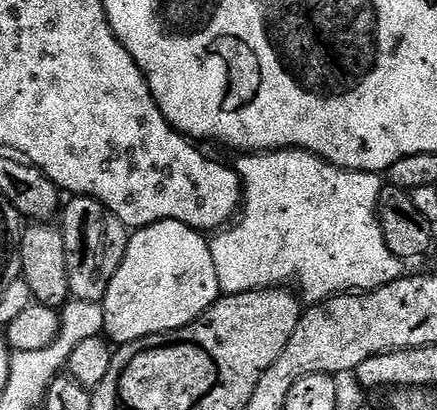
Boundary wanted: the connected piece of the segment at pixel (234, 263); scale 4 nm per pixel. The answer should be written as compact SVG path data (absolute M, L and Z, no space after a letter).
M267 149L260 153L246 153L239 157L242 158L239 159L238 165L236 164L236 174L242 185L240 216L236 223L215 232L209 238L212 263L216 263L218 288L223 294L247 293L257 289L299 285L302 288L301 300L307 306L311 306L320 301L326 301L330 297L337 297L340 293L379 289L381 285L397 281L399 277L403 276L404 263L396 255L392 255L392 251L388 251L388 247L384 243L382 228L378 222L378 200L384 188L383 178L379 174L361 173L355 169L341 169L339 165L332 165L324 158L317 157L315 153L309 153L307 149Z

